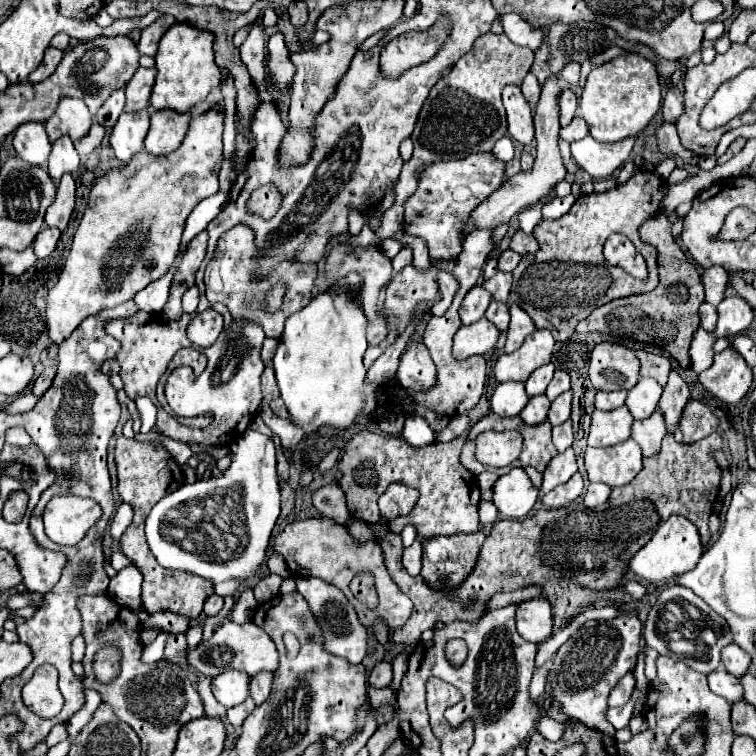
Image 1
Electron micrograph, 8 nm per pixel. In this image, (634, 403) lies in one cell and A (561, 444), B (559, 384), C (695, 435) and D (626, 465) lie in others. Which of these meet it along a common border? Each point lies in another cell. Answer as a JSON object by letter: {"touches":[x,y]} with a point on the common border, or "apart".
{"A":"apart","B":"apart","C":"apart","D":"apart"}

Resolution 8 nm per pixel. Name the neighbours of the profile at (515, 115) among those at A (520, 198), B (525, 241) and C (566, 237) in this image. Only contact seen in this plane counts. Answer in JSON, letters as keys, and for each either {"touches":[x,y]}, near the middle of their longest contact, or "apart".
{"A":{"touches":[533,123]},"B":"apart","C":"apart"}

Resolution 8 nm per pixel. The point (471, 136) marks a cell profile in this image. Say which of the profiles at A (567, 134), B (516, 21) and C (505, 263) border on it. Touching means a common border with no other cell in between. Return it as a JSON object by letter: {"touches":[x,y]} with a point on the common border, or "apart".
{"A":"apart","B":{"touches":[517,43]},"C":"apart"}

